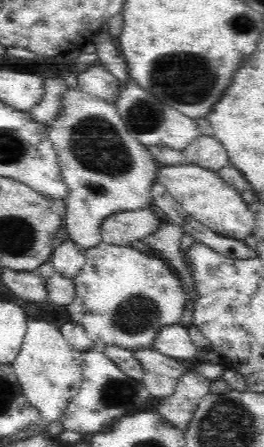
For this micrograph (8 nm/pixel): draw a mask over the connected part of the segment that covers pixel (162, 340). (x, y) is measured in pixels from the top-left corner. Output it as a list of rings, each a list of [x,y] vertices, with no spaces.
[[[179,323],[165,326],[156,333],[152,348],[180,361],[201,356],[189,336],[190,331],[190,329],[183,328]]]

